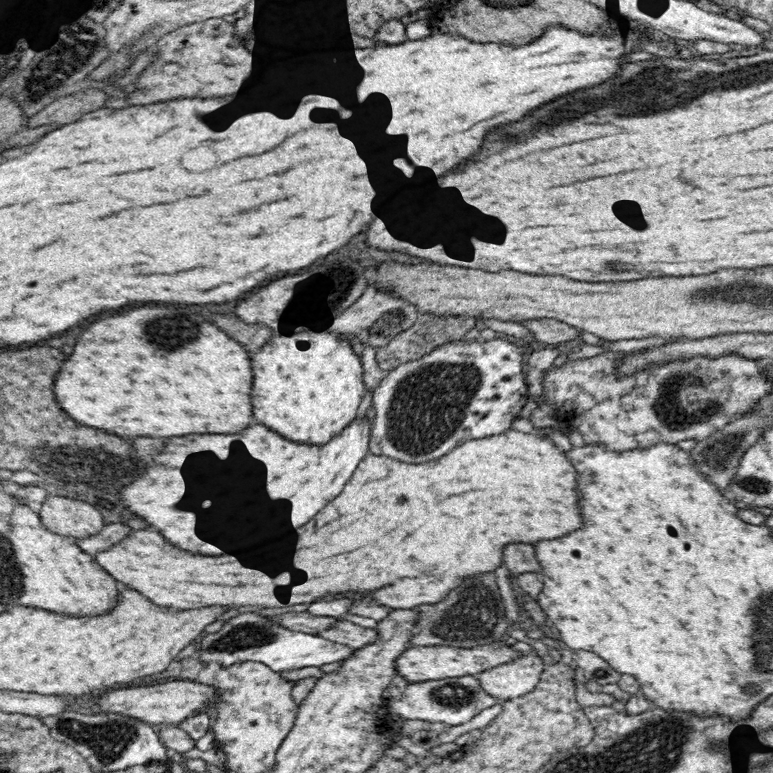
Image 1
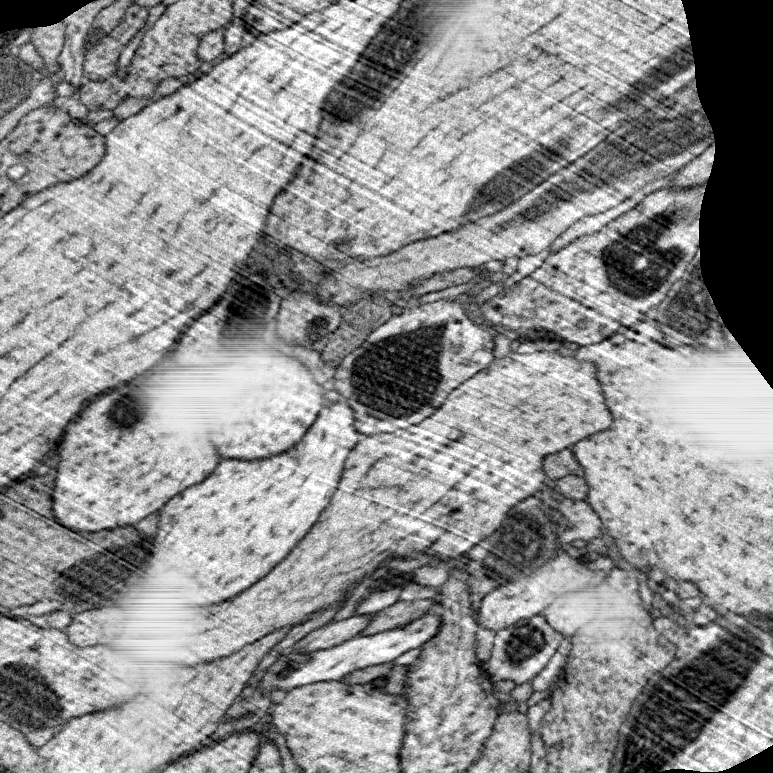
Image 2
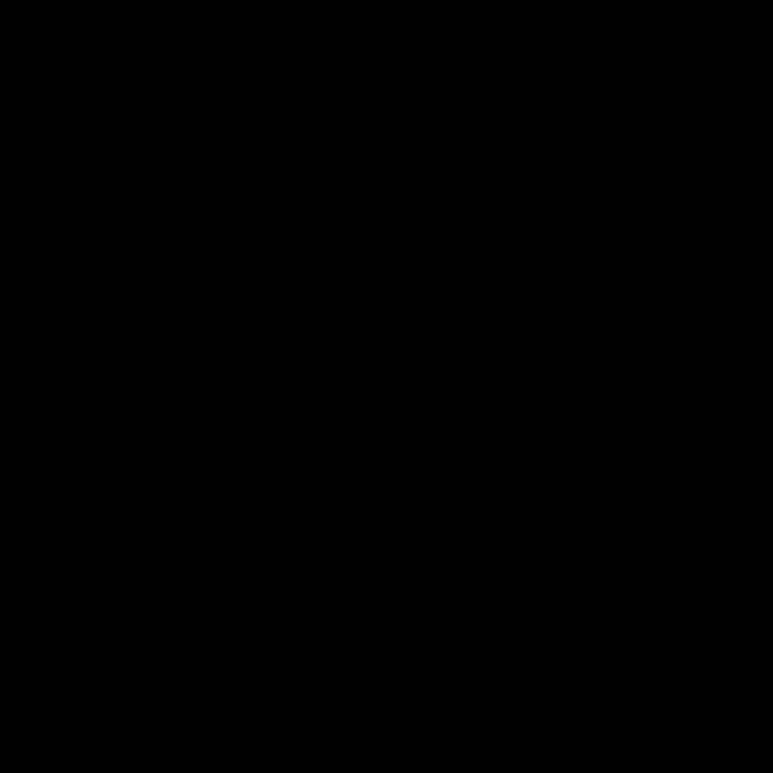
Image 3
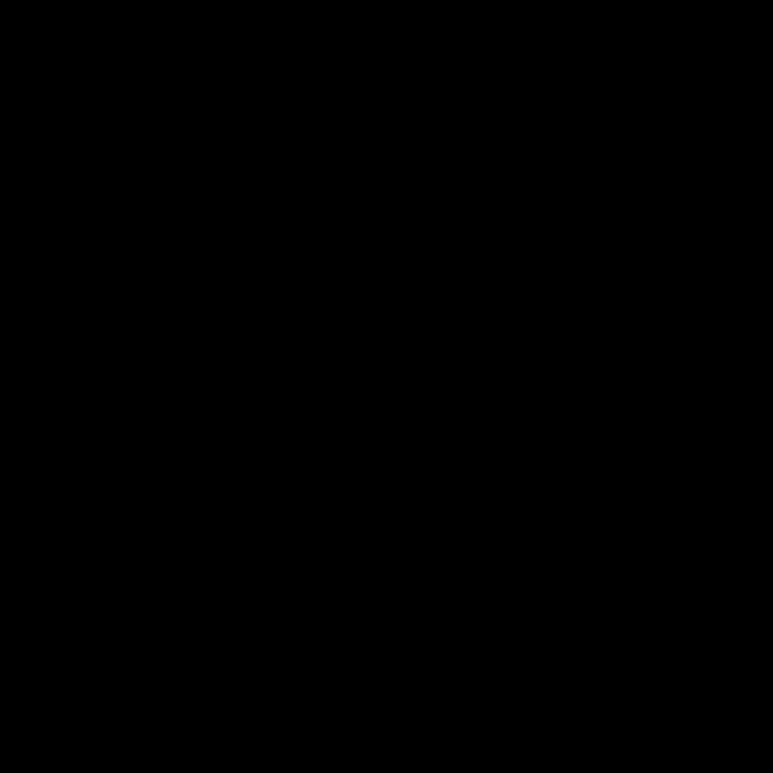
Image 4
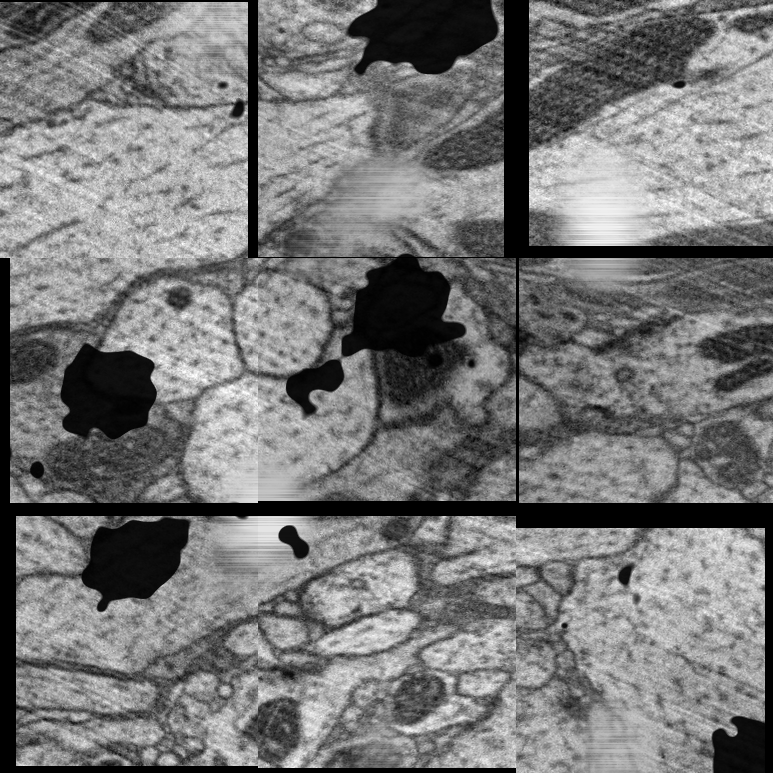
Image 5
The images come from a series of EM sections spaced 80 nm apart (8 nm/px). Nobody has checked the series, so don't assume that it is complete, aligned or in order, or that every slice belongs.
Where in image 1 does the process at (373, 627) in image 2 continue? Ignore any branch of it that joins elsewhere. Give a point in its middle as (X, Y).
(344, 632)

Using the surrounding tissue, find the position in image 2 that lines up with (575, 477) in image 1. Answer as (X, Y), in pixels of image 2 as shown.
(579, 373)

